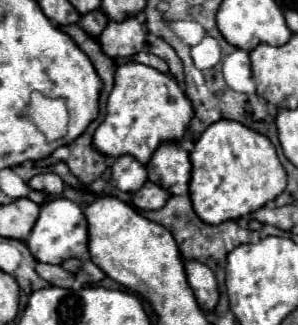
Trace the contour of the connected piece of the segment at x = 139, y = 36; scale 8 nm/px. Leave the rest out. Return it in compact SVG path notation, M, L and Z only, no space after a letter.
M125 17L125 21L109 21L97 39L109 57L131 57L145 49L147 29L135 17Z

